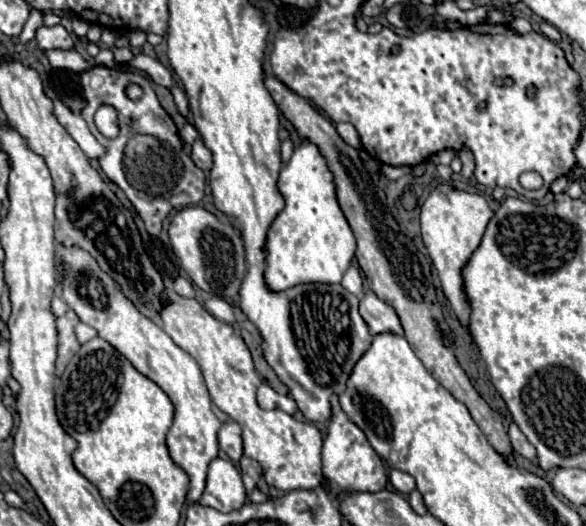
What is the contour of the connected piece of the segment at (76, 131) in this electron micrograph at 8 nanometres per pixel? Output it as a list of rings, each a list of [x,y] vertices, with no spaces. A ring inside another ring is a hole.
[[[54,97],[54,113],[58,117],[58,121],[64,125],[64,129],[72,135],[72,139],[80,145],[80,149],[86,153],[88,159],[100,159],[106,149],[94,139],[94,135],[90,133],[86,121],[78,115],[74,115],[58,97]]]

